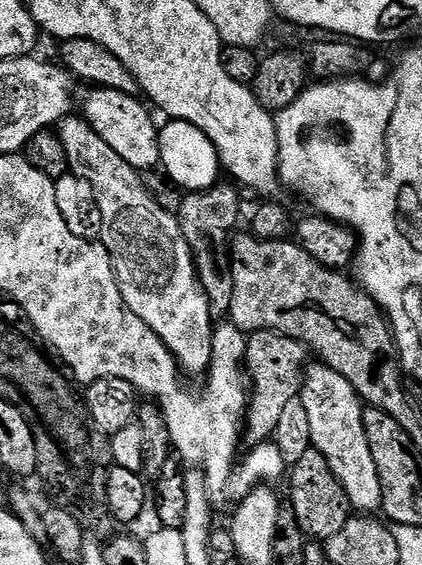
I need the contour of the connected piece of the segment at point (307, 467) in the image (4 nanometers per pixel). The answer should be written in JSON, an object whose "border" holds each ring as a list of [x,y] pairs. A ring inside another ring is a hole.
{"border":[[[312,447],[297,459],[297,463],[290,466],[289,481],[291,477],[291,500],[289,506],[296,513],[297,523],[307,539],[325,543],[353,516],[349,499],[345,495],[345,487],[333,475],[325,455],[321,455]]]}

